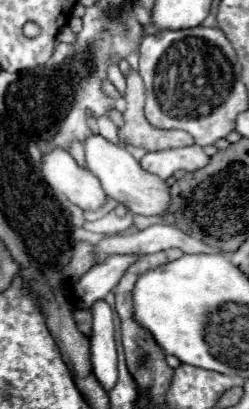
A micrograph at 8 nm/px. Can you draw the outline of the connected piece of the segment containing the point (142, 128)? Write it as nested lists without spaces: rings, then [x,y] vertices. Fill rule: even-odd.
[[[130,73],[128,79],[128,89],[126,89],[126,103],[128,109],[124,113],[124,127],[118,129],[120,141],[122,143],[132,143],[136,147],[144,147],[146,151],[158,151],[158,149],[168,149],[168,147],[184,147],[192,145],[194,139],[186,131],[180,129],[170,129],[162,131],[152,127],[142,113],[142,101],[144,101],[144,83],[138,73]]]

